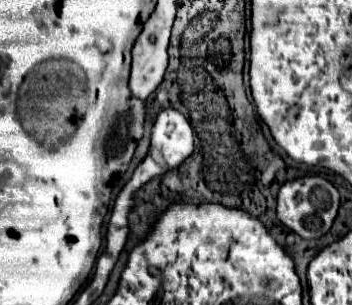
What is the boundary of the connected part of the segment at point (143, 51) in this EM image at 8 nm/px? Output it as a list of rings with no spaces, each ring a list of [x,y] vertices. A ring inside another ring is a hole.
[[[148,29],[140,33],[132,49],[130,91],[134,97],[146,99],[164,79],[168,67],[170,29]]]

